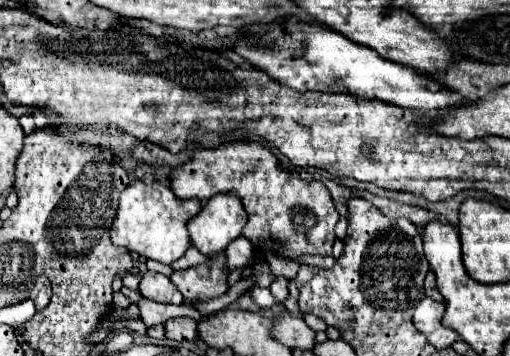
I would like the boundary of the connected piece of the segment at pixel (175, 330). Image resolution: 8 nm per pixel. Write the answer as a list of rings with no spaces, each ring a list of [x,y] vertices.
[[[172,318],[166,324],[166,338],[170,340],[190,340],[198,338],[198,322],[192,318]]]

